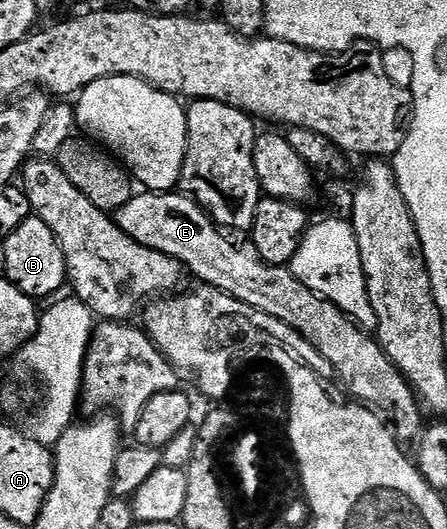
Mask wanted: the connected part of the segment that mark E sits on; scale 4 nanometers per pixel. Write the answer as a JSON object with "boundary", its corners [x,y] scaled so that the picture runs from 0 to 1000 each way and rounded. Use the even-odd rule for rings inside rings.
{"boundary":[[[304,363],[271,397],[257,399],[255,410],[264,431],[273,431],[291,454],[309,454],[309,461],[398,491],[414,512],[454,539],[488,544],[541,567],[541,575],[559,575],[559,582],[577,582],[577,590],[595,590],[595,597],[613,597],[613,605],[631,605],[631,612],[649,612],[649,620],[694,643],[694,650],[747,688],[752,715],[779,728],[799,762],[848,779],[875,800],[888,830],[906,832],[933,819],[944,769],[848,645],[738,567],[685,544],[644,503],[595,499],[559,454],[546,454],[539,465],[517,457],[510,452],[517,448],[418,365]]]}

